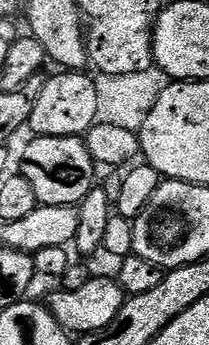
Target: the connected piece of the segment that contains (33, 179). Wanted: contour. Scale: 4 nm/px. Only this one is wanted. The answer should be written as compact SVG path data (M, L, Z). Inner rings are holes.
M36 136L24 148L24 161L18 168L19 175L34 186L40 204L50 206L78 206L98 184L98 165L90 158L90 150L79 136Z

